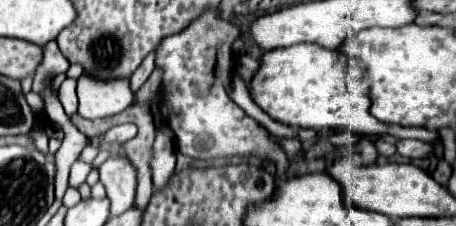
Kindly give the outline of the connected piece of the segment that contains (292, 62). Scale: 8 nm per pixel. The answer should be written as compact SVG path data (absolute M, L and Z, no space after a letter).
M298 43L284 49L266 51L260 57L260 67L250 79L252 101L266 111L274 121L296 129L338 129L346 127L358 135L380 135L390 133L400 139L420 139L436 143L440 137L434 131L422 127L394 127L384 125L370 115L370 97L364 81L350 83L348 79L350 59L342 57L340 51L328 51L312 43Z

